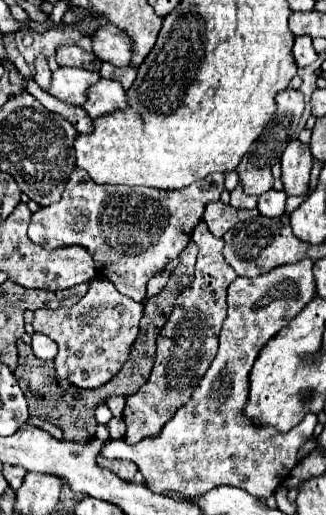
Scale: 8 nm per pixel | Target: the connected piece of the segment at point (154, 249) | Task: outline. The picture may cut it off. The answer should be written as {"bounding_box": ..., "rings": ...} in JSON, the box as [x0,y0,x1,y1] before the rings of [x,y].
{"bounding_box":[29,168,225,300],"rings":[[[75,168],[61,202],[39,208],[29,224],[29,240],[43,248],[83,246],[95,260],[97,274],[113,282],[127,298],[145,300],[149,278],[169,266],[173,258],[191,242],[197,222],[203,220],[205,206],[217,202],[223,192],[225,174],[209,174],[201,182],[193,182],[185,190],[153,190],[95,184],[89,174]]]}

